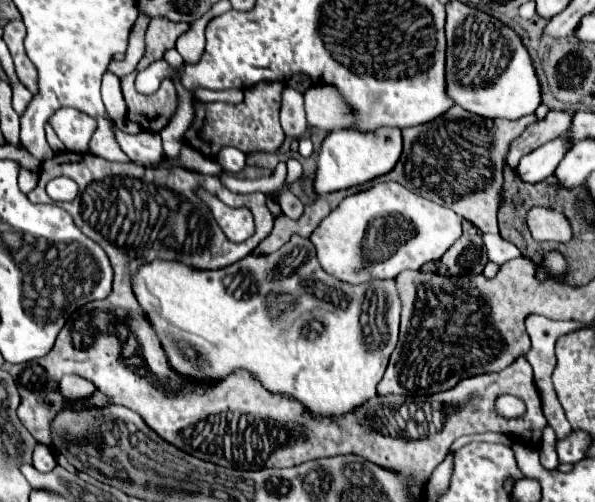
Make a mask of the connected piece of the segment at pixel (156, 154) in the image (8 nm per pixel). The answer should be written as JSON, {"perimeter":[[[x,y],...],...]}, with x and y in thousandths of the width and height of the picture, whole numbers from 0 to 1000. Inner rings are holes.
{"perimeter":[[[187,251],[197,287],[203,291],[203,299],[227,323],[237,327],[244,335],[261,335],[264,327],[274,323],[277,307],[274,307],[274,291],[271,291],[271,271],[261,263],[247,263],[240,259],[237,267],[210,267],[207,259],[200,259],[197,251]]]}

